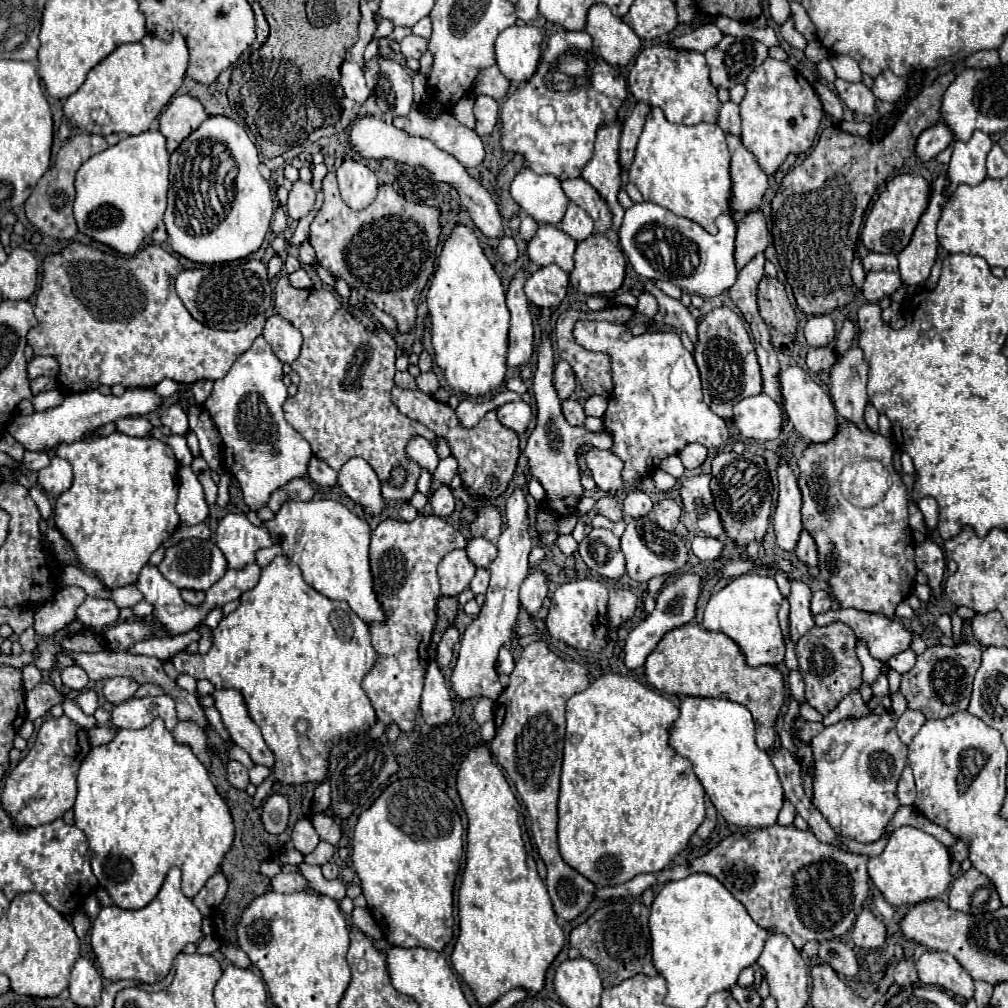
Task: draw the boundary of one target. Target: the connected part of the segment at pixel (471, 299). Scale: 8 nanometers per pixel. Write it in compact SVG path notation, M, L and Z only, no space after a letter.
M458 223L442 245L438 269L426 297L432 319L432 347L436 363L456 393L486 395L506 379L508 321L502 279L480 247L476 233Z

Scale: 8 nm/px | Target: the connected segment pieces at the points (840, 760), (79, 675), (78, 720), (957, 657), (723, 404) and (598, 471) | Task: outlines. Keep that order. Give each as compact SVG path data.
M888 711L880 715L870 713L860 719L842 719L836 725L824 727L810 745L816 759L812 803L836 833L860 843L878 841L900 807L896 783L908 755L908 747L896 733L896 721Z
M70 665L62 671L62 683L70 689L76 689L76 691L82 691L88 687L88 675L82 667L78 665Z
M64 699L62 701L62 709L64 709L64 715L68 715L76 725L80 725L80 727L84 727L84 729L92 729L94 727L94 717L88 717L88 715L84 715L82 713L82 709L72 701L72 699Z
M962 643L958 647L928 647L916 665L902 675L900 691L908 701L908 709L918 709L926 719L940 719L954 711L966 711L972 695L972 679L980 667L980 647Z
M718 307L704 315L698 323L698 341L694 345L694 359L702 377L704 403L724 421L734 423L732 407L746 397L758 395L762 391L762 375L754 345L744 327L744 319L730 307Z
M590 449L586 453L586 467L592 473L592 479L596 481L598 489L610 491L614 495L622 487L622 479L620 479L622 461L610 451Z

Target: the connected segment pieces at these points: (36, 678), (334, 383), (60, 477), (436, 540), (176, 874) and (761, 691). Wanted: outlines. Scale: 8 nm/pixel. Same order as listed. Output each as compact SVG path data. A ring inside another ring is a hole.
M28 665L28 667L24 667L24 669L22 669L22 677L24 677L24 689L26 689L26 691L28 691L28 687L34 687L36 683L40 683L40 681L42 681L40 673L38 673L38 671L34 671L34 667L32 667L32 665Z
M280 277L274 291L274 313L282 315L286 321L290 321L304 337L302 353L300 357L292 363L292 369L300 375L298 383L298 393L294 397L288 397L284 403L284 415L286 421L310 443L312 453L326 461L332 469L340 471L340 467L352 459L352 457L362 457L364 461L370 463L378 479L382 481L382 497L386 501L410 501L412 495L416 493L416 483L420 477L420 465L412 463L408 455L404 455L404 447L408 445L408 439L414 439L416 435L428 439L432 447L436 447L436 435L424 427L418 421L408 419L402 415L392 399L390 391L394 387L394 375L396 375L396 341L386 329L374 329L368 331L348 309L342 307L342 303L332 295L328 289L294 289L288 283L288 277ZM402 465L408 471L408 479L404 487L392 489L388 487L388 477L390 469Z
M52 457L50 465L38 471L38 483L46 493L60 495L72 485L72 465L66 459Z
M420 515L410 523L386 519L372 531L370 567L374 591L388 613L388 621L370 625L378 663L364 677L362 687L376 709L378 721L384 725L396 723L402 731L414 727L414 715L420 709L424 687L424 671L428 667L428 645L436 623L434 607L440 597L436 567L446 553L458 547L466 547L464 535L436 515Z
M172 867L160 893L144 909L126 911L116 905L100 907L100 913L92 923L90 943L106 979L140 979L142 983L158 983L168 975L172 961L182 951L182 947L202 939L200 921L200 911L192 899L180 891L180 869Z
M686 623L668 631L646 659L646 681L668 695L704 695L740 703L750 709L756 725L756 745L764 751L774 747L774 723L784 701L784 679L776 667L748 667L738 645L724 633L706 631Z

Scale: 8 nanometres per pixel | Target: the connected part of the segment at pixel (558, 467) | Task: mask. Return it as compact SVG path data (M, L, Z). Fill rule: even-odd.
M542 333L538 343L538 369L534 375L534 399L536 399L536 427L528 437L528 445L524 449L528 457L528 469L534 479L538 479L546 491L546 505L558 515L568 515L572 511L572 505L578 503L578 499L584 493L584 487L580 483L580 473L576 467L576 451L582 445L594 445L608 449L608 441L612 443L612 437L606 435L594 435L590 431L584 431L584 427L572 427L562 415L560 399L556 395L554 383L554 349L548 333Z

